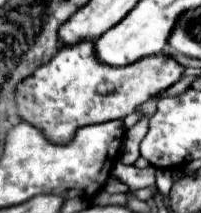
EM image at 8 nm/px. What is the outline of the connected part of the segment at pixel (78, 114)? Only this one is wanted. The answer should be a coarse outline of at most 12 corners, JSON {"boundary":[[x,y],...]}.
{"boundary":[[65,45],[17,85],[23,121],[53,143],[123,119],[185,67],[165,53],[101,65]]}

